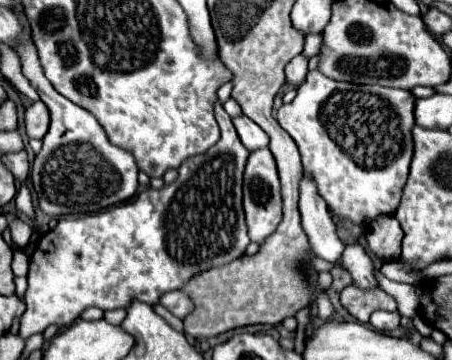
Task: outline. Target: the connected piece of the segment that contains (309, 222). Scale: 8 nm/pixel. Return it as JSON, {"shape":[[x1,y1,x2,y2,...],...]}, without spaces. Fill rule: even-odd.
{"shape":[[304,171,301,179,299,212,303,230,309,236,309,244,315,256,331,264,337,264,343,254,341,238,337,236,337,230,329,218,326,202,317,194,315,184]]}

